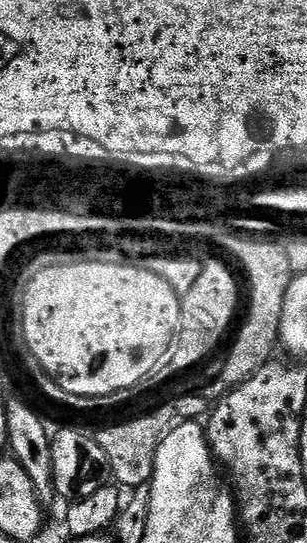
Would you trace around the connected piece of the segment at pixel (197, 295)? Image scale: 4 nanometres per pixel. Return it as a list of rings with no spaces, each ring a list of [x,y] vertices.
[[[207,262],[201,276],[197,276],[197,284],[189,288],[189,292],[181,298],[181,316],[177,341],[169,355],[171,370],[179,374],[190,366],[198,364],[215,350],[215,345],[223,338],[223,333],[231,326],[235,318],[235,305],[239,302],[239,286],[227,266],[219,262]]]

